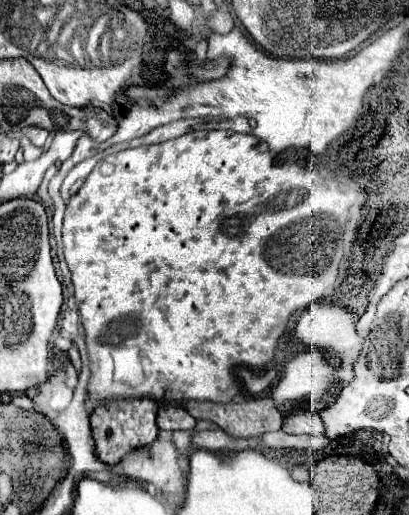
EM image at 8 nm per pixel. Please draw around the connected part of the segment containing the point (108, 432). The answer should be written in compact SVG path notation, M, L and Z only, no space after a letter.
M130 397L98 405L90 413L90 423L96 439L96 455L100 457L100 461L118 463L128 453L128 449L152 443L158 435L156 411L158 411L158 401L152 397Z

